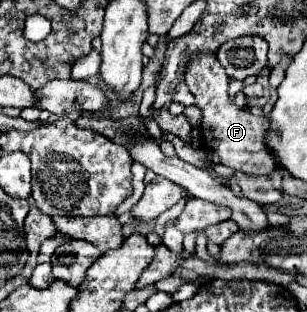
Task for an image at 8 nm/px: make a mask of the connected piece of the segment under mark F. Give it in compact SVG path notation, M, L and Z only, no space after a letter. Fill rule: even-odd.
M197 53L187 59L185 85L193 93L195 105L201 109L201 147L215 151L221 159L221 165L227 165L235 171L267 175L277 167L271 151L265 145L269 121L267 117L255 117L248 108L239 109L229 100L230 81L215 53Z

